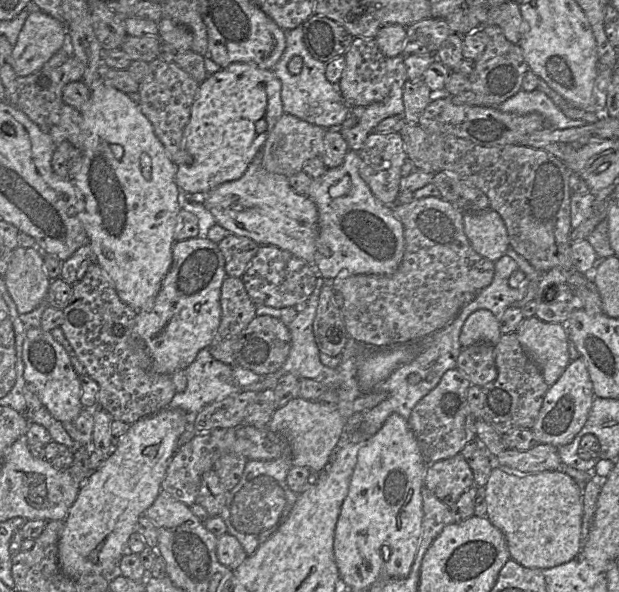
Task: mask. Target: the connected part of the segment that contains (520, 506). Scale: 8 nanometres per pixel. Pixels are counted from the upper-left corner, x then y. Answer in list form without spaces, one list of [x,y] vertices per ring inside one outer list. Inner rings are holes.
[[[494,465],[483,490],[487,518],[503,533],[510,559],[526,568],[548,569],[578,558],[582,549],[583,489],[572,477],[558,470],[522,473]]]

